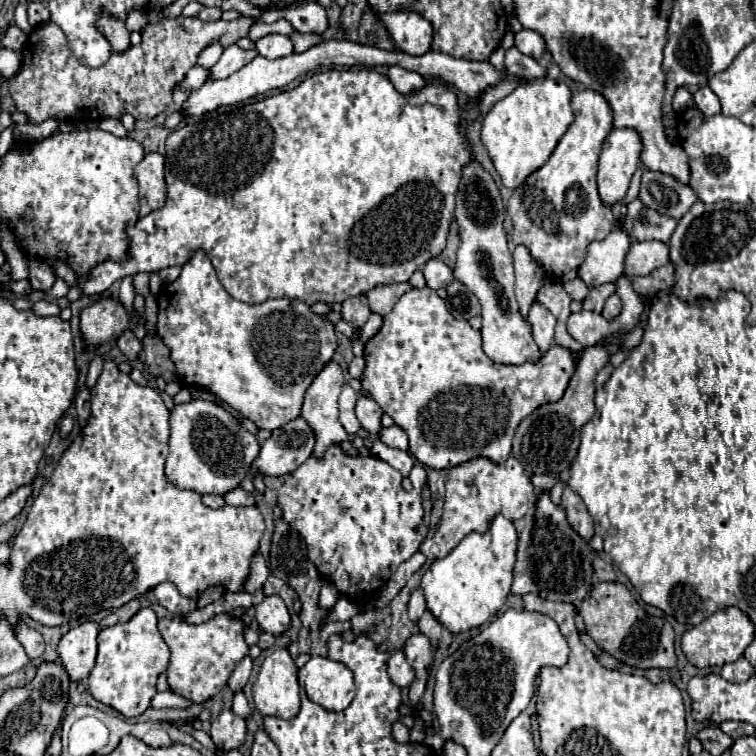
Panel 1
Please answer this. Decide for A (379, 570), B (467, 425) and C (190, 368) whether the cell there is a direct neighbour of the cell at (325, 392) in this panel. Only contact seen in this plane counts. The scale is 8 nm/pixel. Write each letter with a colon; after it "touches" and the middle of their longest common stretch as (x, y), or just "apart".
A: touches (325, 452)
B: apart
C: touches (310, 384)

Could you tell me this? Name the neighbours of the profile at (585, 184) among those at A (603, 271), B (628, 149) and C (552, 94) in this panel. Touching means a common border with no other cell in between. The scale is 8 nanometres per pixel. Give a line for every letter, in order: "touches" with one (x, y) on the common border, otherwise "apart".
A: touches (592, 242)
B: touches (596, 173)
C: touches (555, 145)

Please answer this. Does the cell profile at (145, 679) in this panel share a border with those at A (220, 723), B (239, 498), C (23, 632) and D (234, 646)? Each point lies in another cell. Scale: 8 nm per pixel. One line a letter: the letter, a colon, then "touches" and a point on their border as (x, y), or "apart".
A: apart
B: apart
C: apart
D: touches (165, 643)

